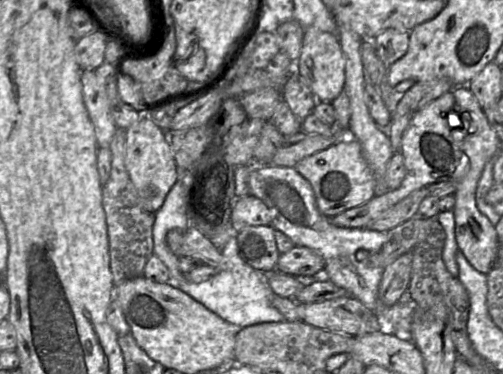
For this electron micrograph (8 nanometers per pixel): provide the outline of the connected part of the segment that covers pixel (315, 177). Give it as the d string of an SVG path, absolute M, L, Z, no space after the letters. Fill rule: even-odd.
M347 137L331 147L303 158L294 168L311 184L321 214L332 218L358 207L376 196L377 182L367 163L361 144Z

